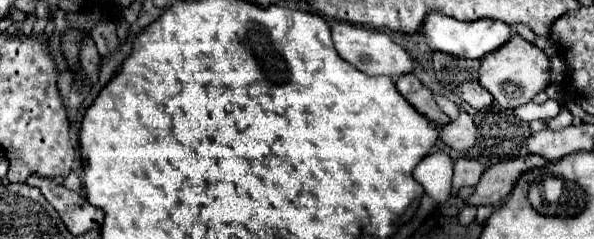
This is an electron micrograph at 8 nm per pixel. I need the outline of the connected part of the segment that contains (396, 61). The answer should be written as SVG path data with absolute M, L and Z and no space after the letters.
M335 22L331 28L331 36L333 36L333 44L337 54L347 60L349 64L353 64L357 70L369 74L369 76L399 76L399 74L409 74L413 72L413 60L411 56L397 46L385 32L379 30L371 30L371 28L361 28L349 22Z

